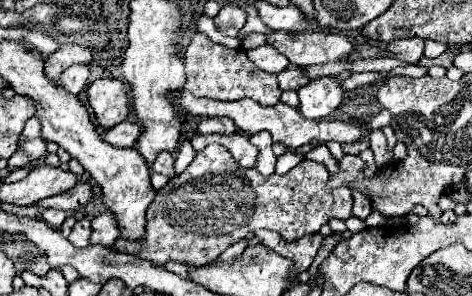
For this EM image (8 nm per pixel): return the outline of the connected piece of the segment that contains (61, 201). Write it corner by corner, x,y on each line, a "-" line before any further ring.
82,180
74,186
74,190
46,198
46,202
42,202
42,208
60,208
70,212
70,210
84,208
92,198
94,198
94,192
92,192
90,180

